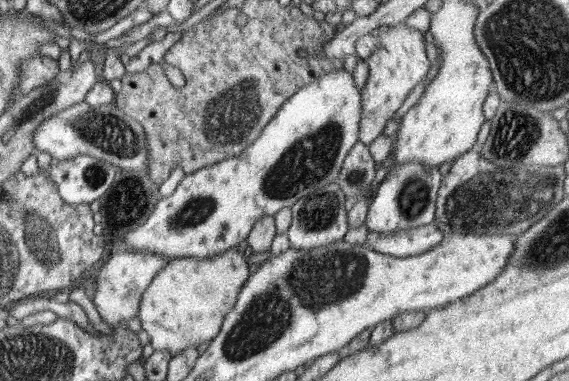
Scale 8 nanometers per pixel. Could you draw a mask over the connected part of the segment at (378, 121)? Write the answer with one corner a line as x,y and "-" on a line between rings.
405,21
389,26
388,31
379,32
377,49
367,58
369,75
361,91
362,114
359,122
358,140
370,146
382,135
386,122
393,118
406,96
428,77
430,63
426,55
429,49
424,43
424,34
406,27

